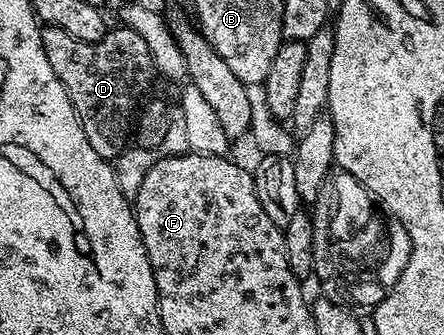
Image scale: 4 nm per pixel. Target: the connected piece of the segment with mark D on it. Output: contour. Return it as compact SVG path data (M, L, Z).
M43 25L39 34L41 35L41 47L45 47L45 59L49 59L49 67L53 67L53 75L57 75L57 79L61 79L65 87L73 103L73 111L85 131L85 139L89 139L93 151L97 151L101 159L114 162L115 158L120 157L124 149L128 148L133 137L133 126L137 120L141 102L148 96L146 93L151 80L157 77L155 59L149 51L149 43L145 43L141 35L131 33L129 37L131 53L98 53L100 50L96 46L85 43L81 39L73 39L73 35L69 35L69 31L65 31L62 27Z

